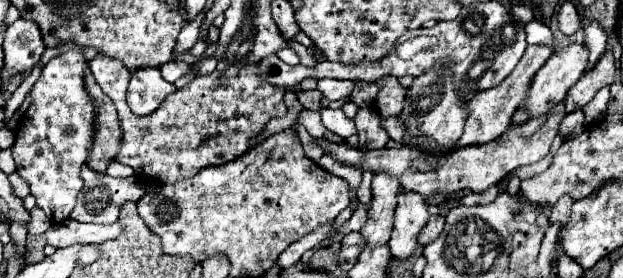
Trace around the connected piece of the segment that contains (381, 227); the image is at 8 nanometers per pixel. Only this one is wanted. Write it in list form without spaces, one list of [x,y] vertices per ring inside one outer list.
[[[383,174],[373,176],[373,200],[369,204],[367,222],[361,228],[361,236],[365,238],[363,248],[383,246],[389,242],[393,230],[395,198],[399,192],[403,192],[399,180]]]

